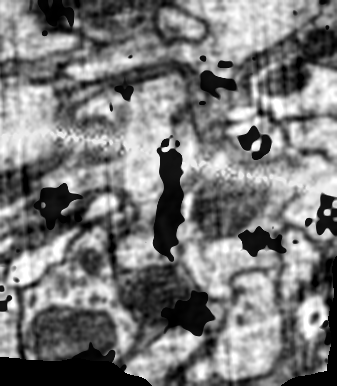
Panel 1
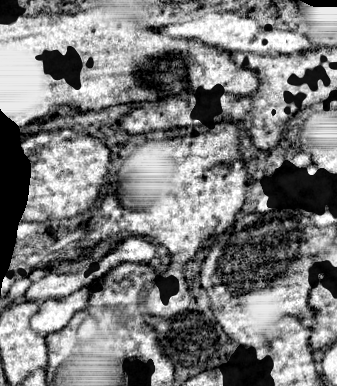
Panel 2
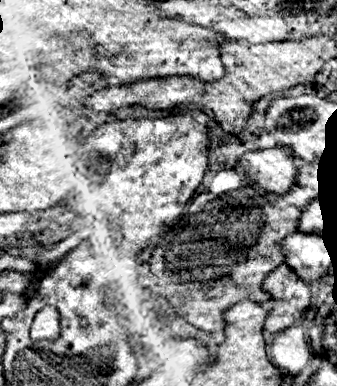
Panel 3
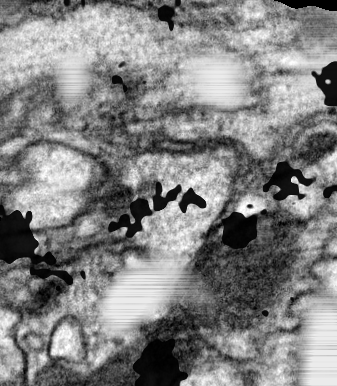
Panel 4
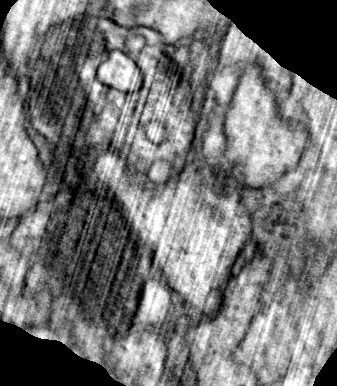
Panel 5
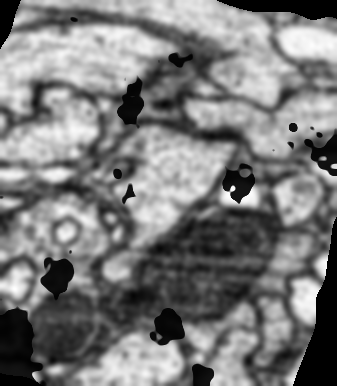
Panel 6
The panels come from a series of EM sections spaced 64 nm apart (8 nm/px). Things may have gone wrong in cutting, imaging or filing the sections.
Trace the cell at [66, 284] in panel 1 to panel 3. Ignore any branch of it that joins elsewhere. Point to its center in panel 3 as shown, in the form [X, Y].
[90, 365]

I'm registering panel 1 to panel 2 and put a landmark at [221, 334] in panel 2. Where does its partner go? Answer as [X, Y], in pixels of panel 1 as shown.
[194, 285]

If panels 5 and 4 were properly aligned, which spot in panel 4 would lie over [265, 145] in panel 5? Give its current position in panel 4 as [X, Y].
[64, 179]

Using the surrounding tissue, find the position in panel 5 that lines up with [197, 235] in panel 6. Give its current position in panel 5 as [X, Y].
[124, 258]

